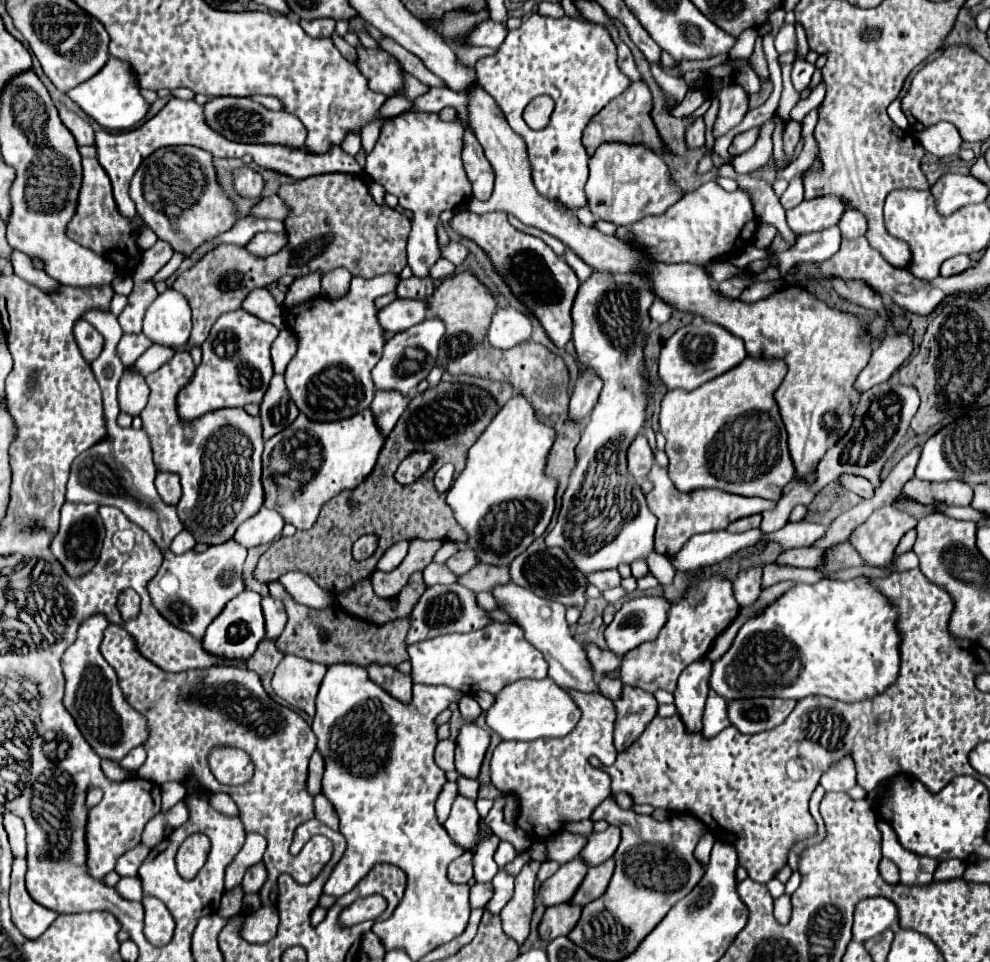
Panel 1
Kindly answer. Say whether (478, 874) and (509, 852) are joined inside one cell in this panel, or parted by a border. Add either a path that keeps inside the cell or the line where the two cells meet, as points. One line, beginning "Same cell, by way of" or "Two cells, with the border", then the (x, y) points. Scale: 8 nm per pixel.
Two cells, with the border (500, 840), (499, 846), (497, 847), (497, 850), (494, 854), (494, 862), (500, 868)

